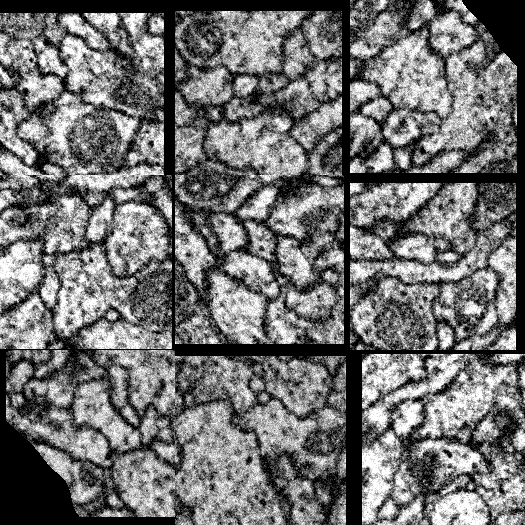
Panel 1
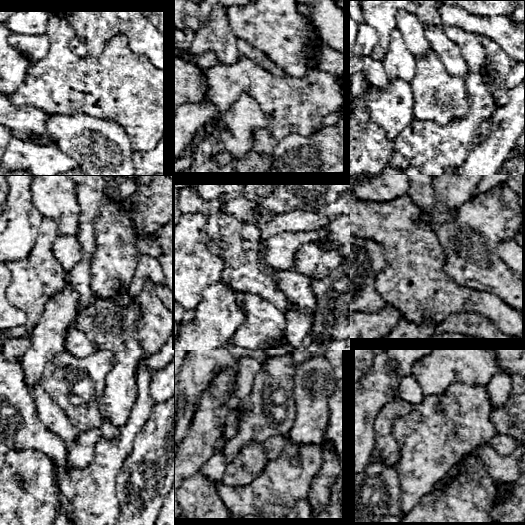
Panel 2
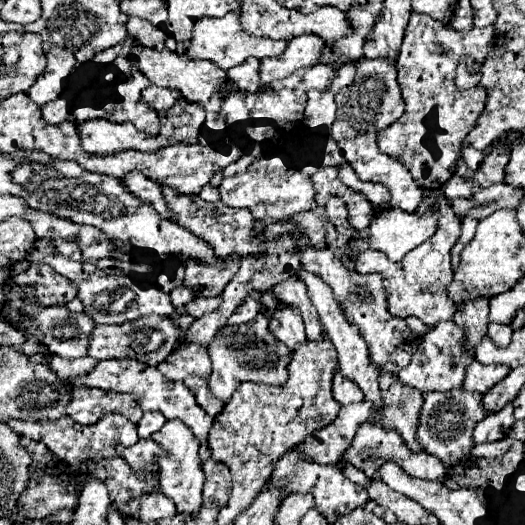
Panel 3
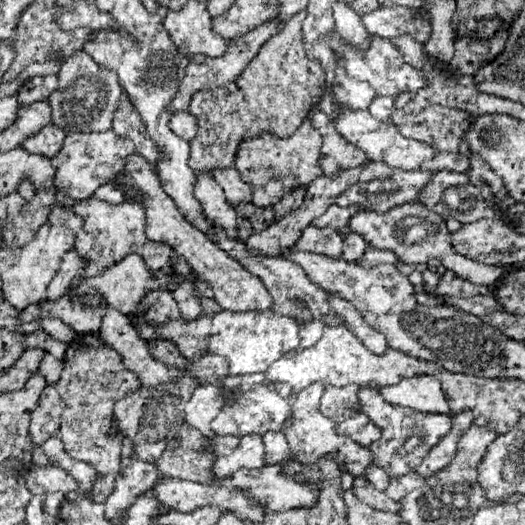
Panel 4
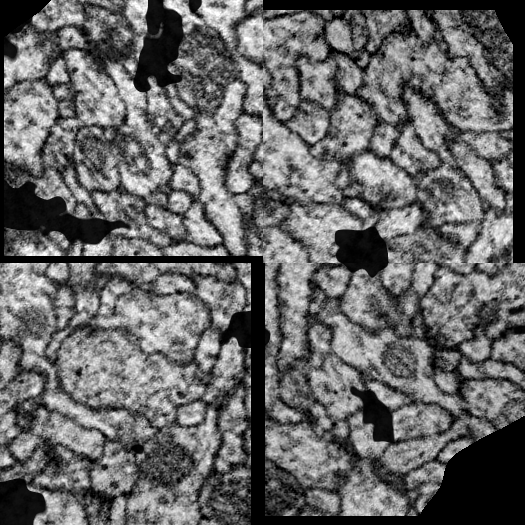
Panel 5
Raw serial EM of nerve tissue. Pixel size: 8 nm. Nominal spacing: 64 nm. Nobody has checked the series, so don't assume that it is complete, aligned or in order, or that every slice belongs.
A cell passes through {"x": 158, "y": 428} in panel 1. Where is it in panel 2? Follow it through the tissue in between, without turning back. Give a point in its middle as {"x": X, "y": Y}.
{"x": 216, "y": 37}

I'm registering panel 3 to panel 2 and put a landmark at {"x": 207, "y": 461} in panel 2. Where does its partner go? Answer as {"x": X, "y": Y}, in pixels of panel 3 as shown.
{"x": 52, "y": 242}

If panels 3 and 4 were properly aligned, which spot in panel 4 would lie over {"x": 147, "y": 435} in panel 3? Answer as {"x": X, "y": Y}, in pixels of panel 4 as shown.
{"x": 383, "y": 94}

